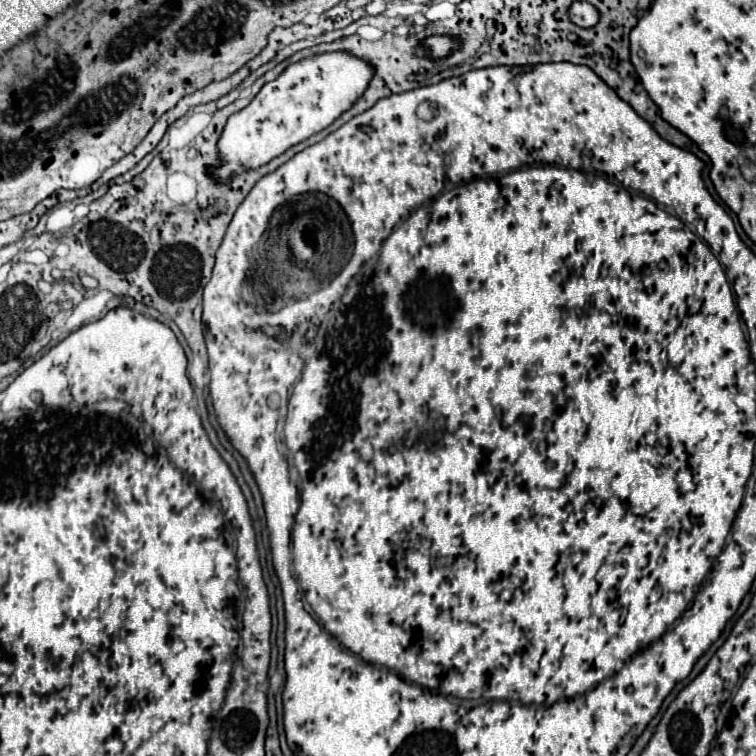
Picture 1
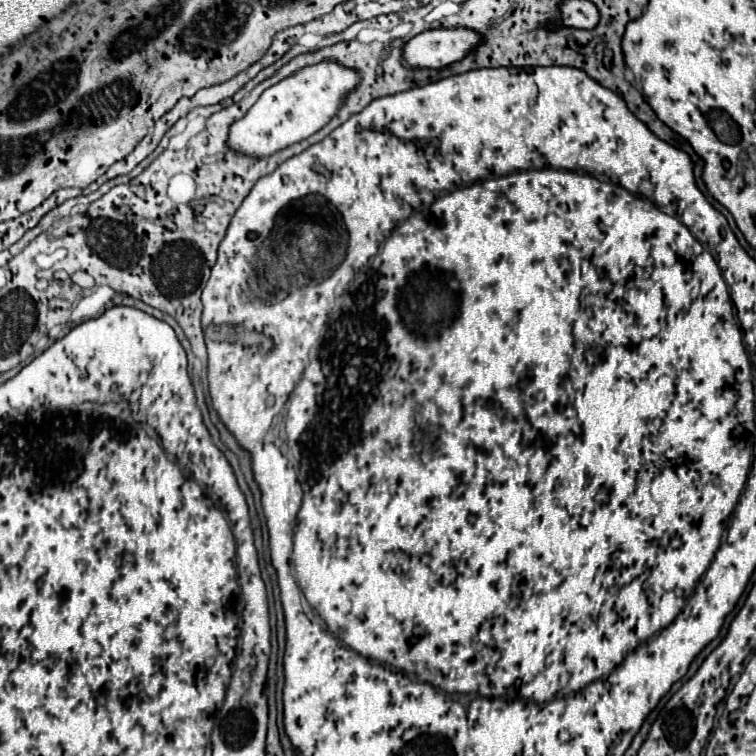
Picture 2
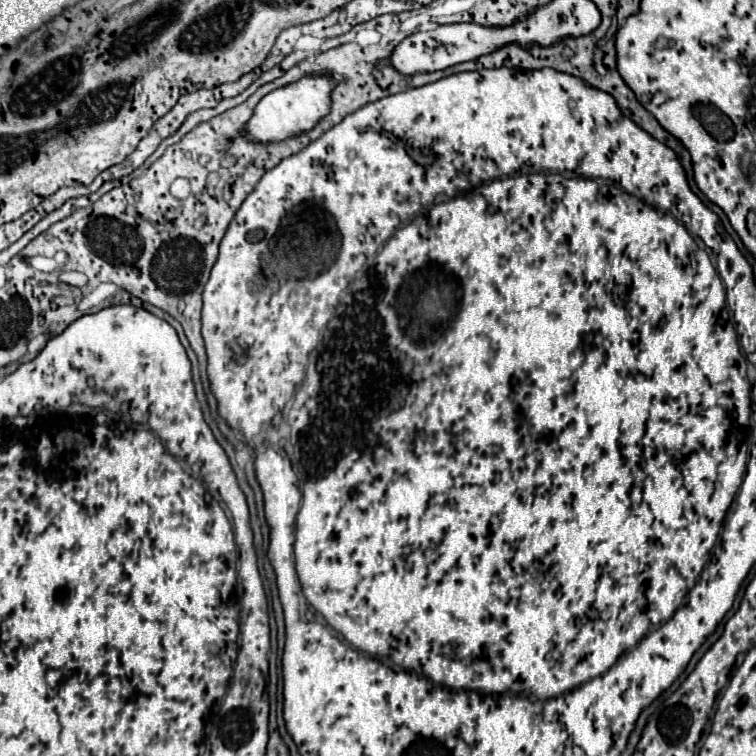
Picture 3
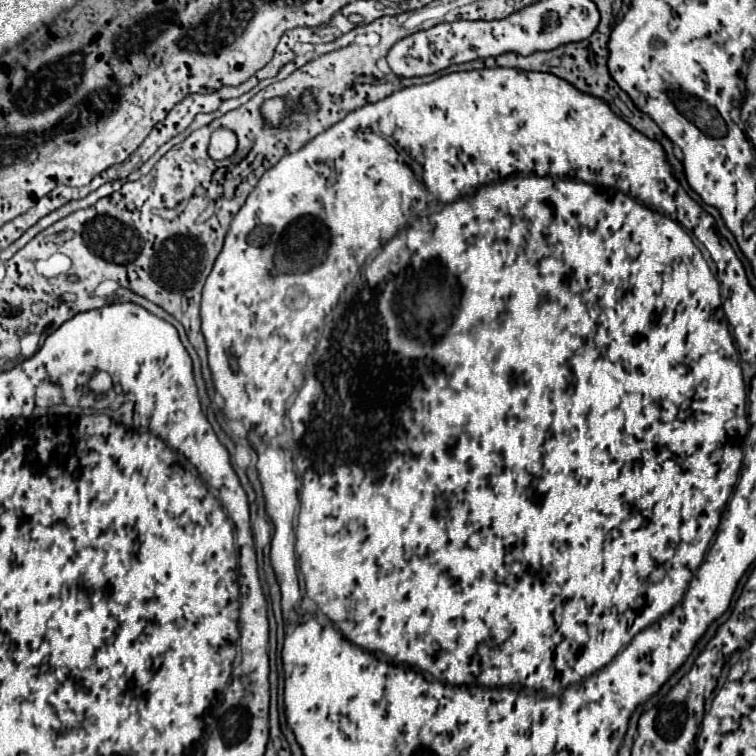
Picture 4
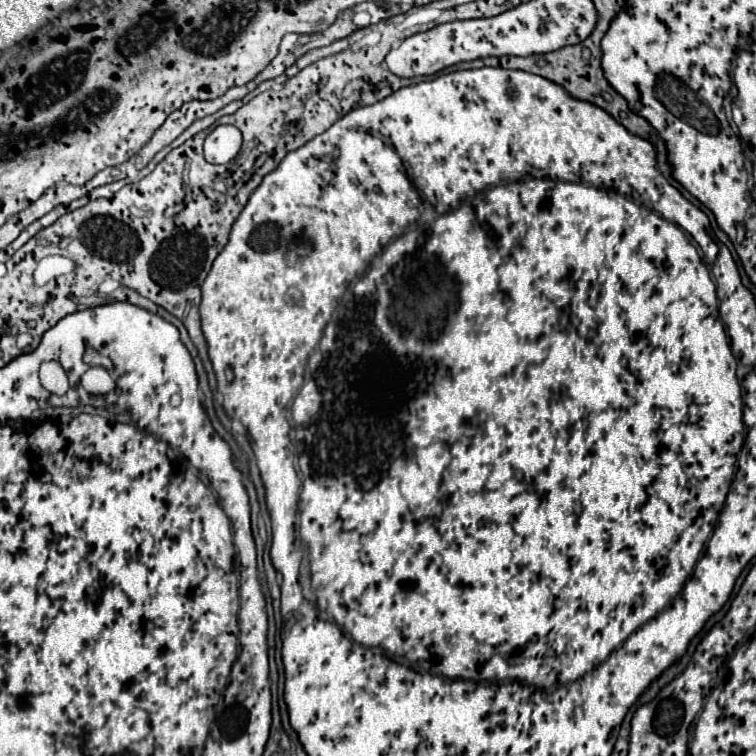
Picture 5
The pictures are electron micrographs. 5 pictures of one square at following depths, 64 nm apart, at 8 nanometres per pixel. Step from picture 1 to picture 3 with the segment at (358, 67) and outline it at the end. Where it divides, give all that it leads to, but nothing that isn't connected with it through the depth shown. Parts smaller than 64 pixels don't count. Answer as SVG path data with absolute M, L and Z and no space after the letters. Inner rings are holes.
M306 76L302 80L298 80L296 84L278 88L274 92L270 92L268 96L264 96L254 114L252 120L248 122L248 138L258 140L258 142L278 142L284 140L288 136L294 136L296 132L306 132L310 128L314 128L316 120L320 120L322 116L328 114L330 108L330 90L334 88L334 80L326 78L326 76Z

